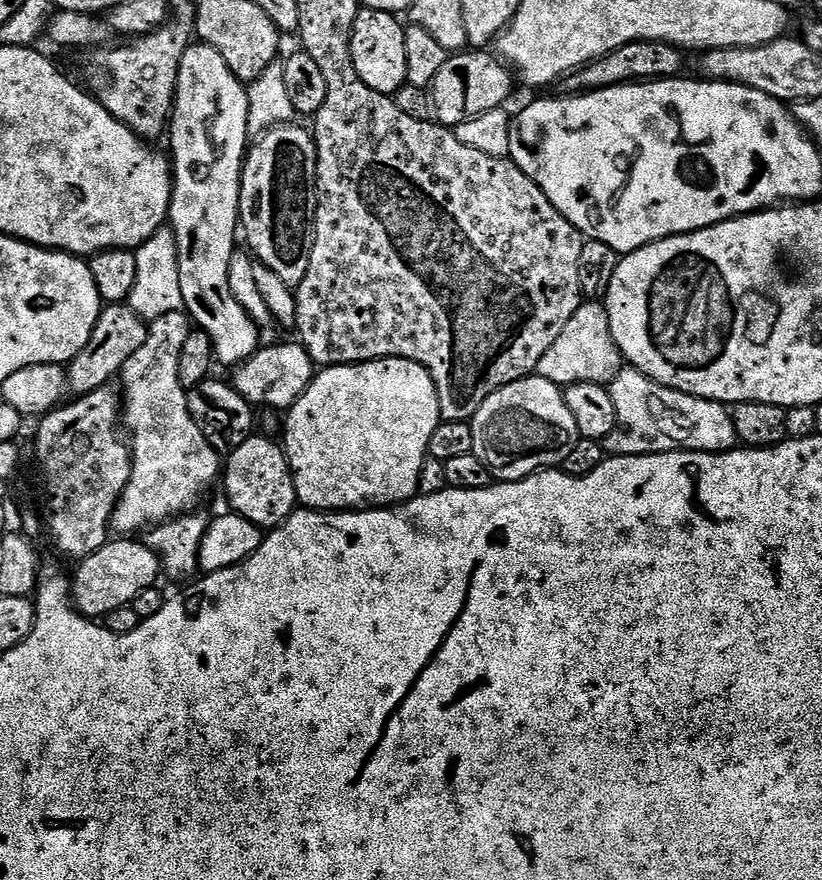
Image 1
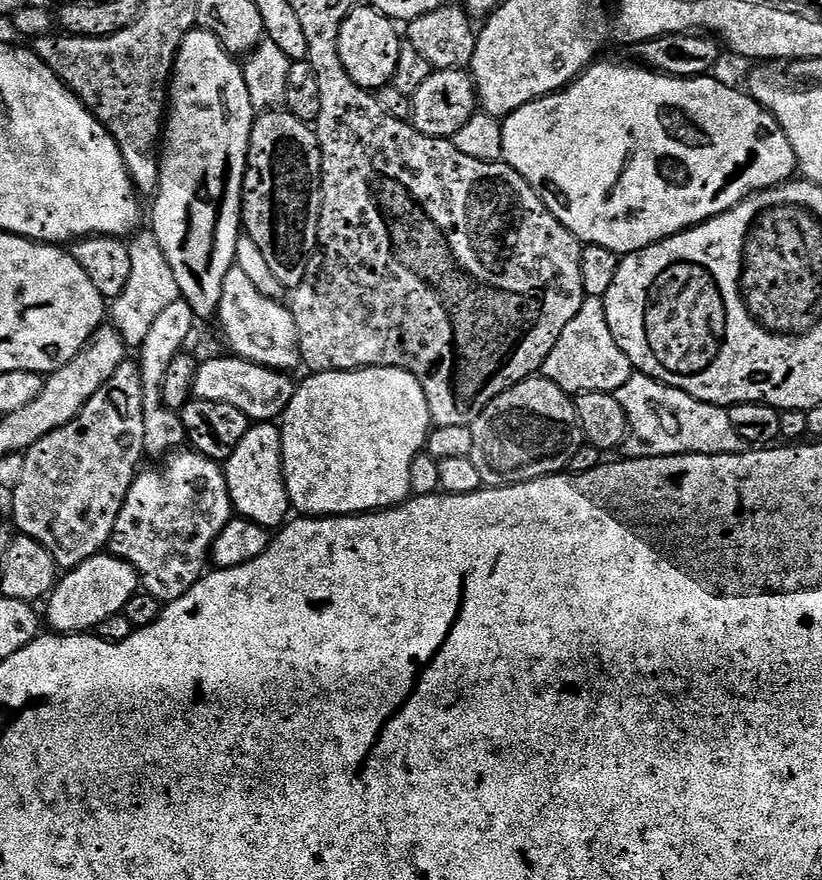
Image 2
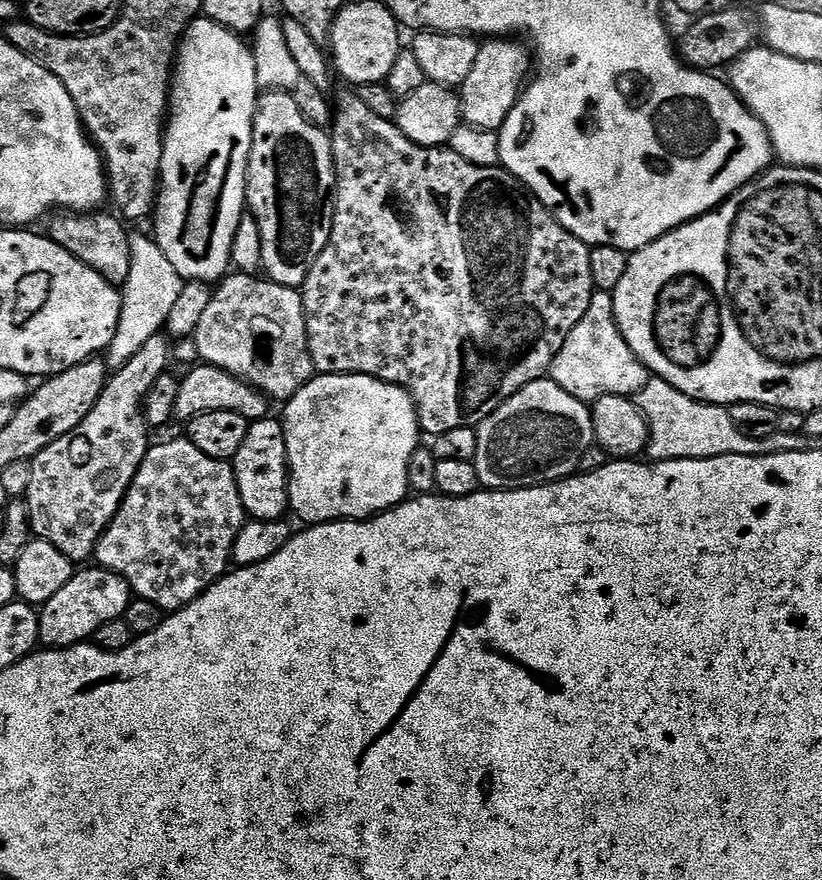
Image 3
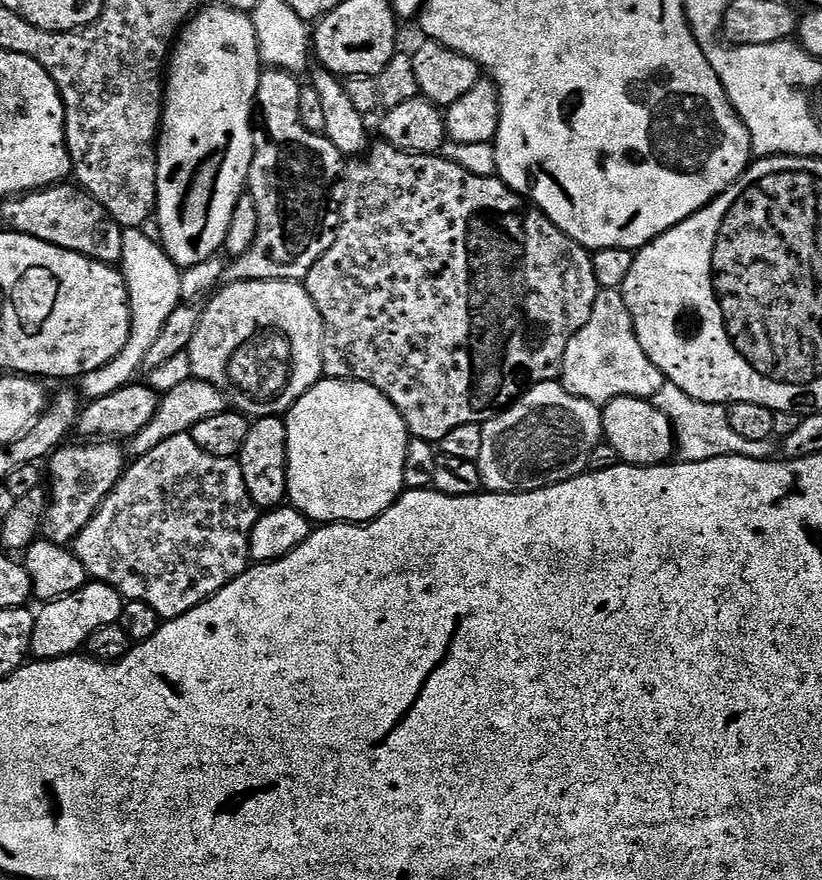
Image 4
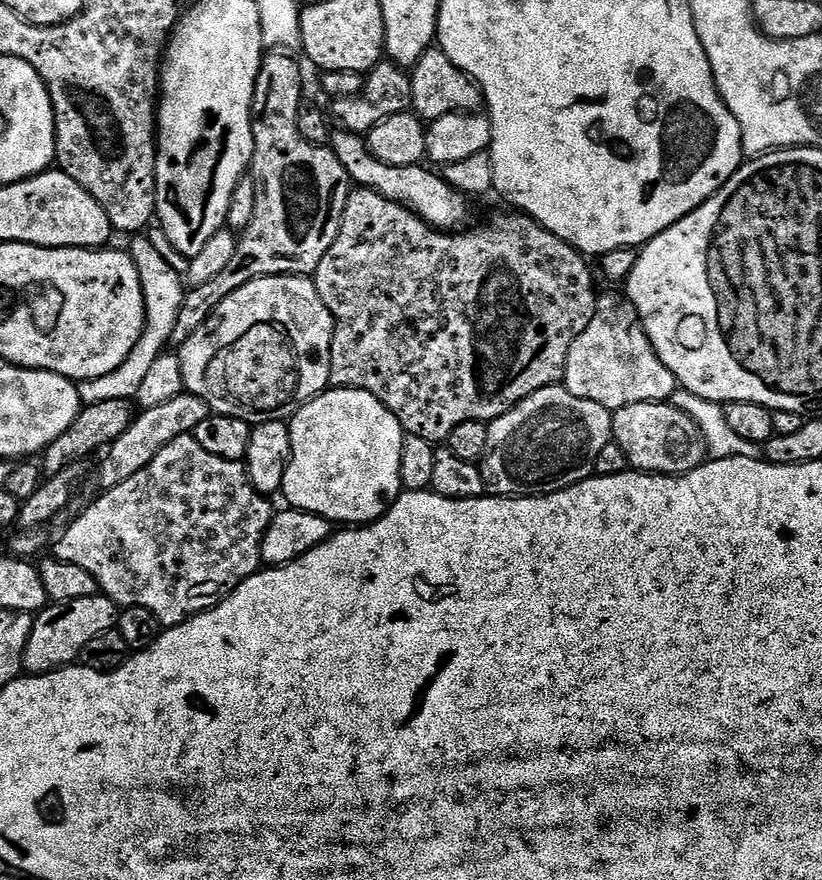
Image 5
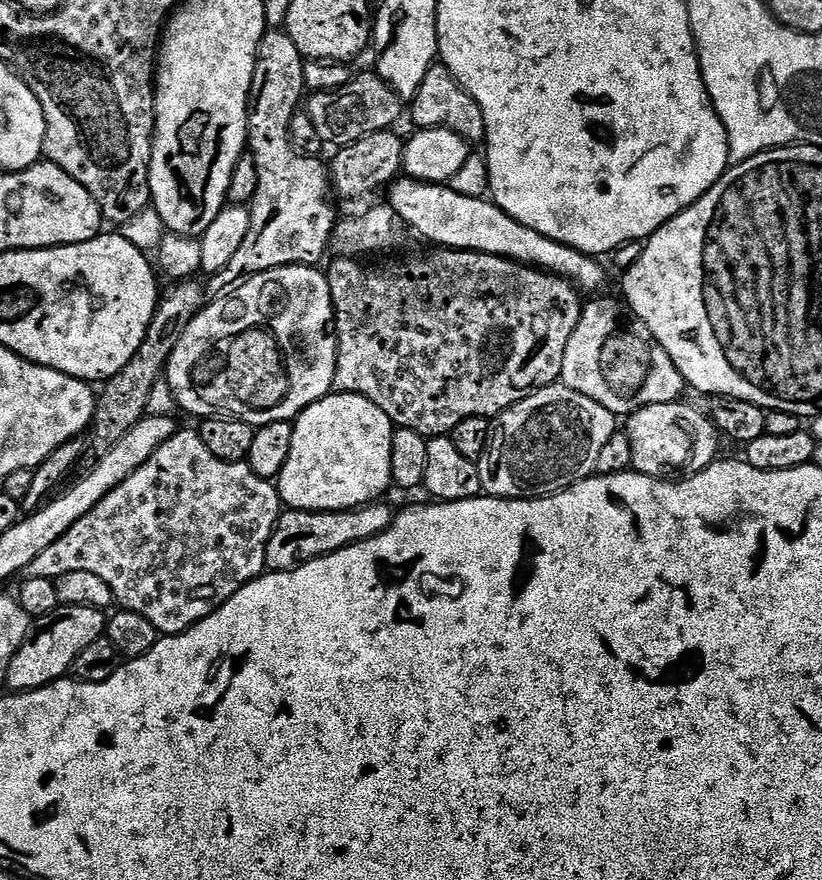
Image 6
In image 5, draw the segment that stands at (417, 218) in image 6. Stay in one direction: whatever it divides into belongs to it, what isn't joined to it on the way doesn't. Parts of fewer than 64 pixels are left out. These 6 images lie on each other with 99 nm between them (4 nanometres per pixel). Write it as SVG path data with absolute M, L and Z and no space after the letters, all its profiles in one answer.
M333 131L330 136L330 147L333 154L342 162L349 181L353 185L369 188L382 194L387 200L393 200L409 208L430 225L441 230L456 230L468 216L468 204L463 192L457 192L445 182L443 175L431 167L424 168L420 164L410 166L386 166L378 162L368 149L365 137L355 132Z

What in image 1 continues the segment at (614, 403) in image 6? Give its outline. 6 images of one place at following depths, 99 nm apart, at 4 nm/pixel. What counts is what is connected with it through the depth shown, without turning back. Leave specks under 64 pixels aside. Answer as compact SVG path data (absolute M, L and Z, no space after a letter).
M600 302L581 303L580 309L566 322L562 334L542 354L538 362L535 375L546 378L550 382L561 386L569 384L602 384L609 385L625 367L626 361L621 356L618 346L612 337L610 322L608 321L608 310Z

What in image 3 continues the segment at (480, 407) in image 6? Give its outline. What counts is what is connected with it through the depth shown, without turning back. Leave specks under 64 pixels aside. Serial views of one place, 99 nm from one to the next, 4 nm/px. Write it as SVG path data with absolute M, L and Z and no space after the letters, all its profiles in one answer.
M352 94L352 96L344 96L340 100L340 105L335 105L330 125L330 135L332 137L332 157L334 158L334 166L336 167L336 186L332 206L332 229L330 230L330 238L326 242L322 254L318 254L318 258L312 263L308 277L304 279L302 285L306 334L308 335L312 367L317 373L325 376L369 376L370 378L378 378L387 384L397 384L398 387L406 389L416 404L416 417L420 419L421 433L427 434L429 437L446 434L446 430L476 428L486 417L494 414L494 410L498 410L498 406L502 406L511 396L518 394L518 390L530 386L530 382L545 379L551 373L554 358L558 354L558 350L562 350L562 346L566 342L570 330L574 330L574 326L578 326L578 322L582 322L582 314L586 314L586 310L590 310L590 298L594 289L592 286L592 275L590 274L589 245L582 243L574 234L567 232L556 221L555 215L548 211L548 207L536 199L520 179L516 176L511 176L502 166L494 168L474 166L470 162L466 162L466 158L458 158L458 154L454 154L451 147L448 146L442 148L418 146L414 142L410 142L402 134L402 130L398 130L398 126L393 121L386 118L378 118L378 114L373 114L366 107L366 102L360 100L359 95Z

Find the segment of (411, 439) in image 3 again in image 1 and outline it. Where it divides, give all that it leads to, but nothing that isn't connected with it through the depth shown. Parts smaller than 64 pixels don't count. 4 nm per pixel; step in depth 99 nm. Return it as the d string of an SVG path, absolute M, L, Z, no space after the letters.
M402 358L366 360L362 364L339 364L337 368L325 368L317 371L313 375L312 385L304 391L302 398L298 398L298 402L294 402L294 406L287 409L286 419L282 424L282 433L284 432L282 447L288 455L288 465L294 478L297 501L308 510L371 510L373 508L399 506L404 501L411 500L413 496L419 493L420 471L425 460L429 459L430 434L434 434L434 430L440 425L441 419L440 403L434 382L425 368L418 366L418 362L410 362Z

